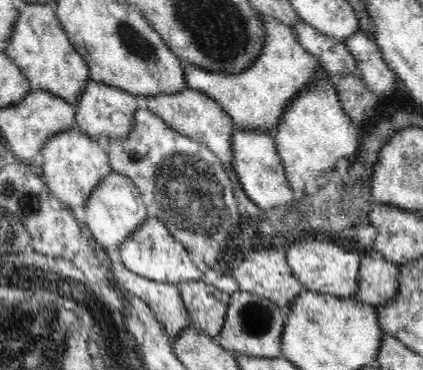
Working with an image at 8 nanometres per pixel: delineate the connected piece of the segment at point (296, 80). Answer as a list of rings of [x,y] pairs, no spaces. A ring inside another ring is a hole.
[[[264,16],[262,26],[266,31],[264,49],[248,69],[227,75],[224,72],[214,73],[208,69],[184,63],[184,74],[186,74],[188,87],[217,101],[238,128],[259,129],[273,136],[280,125],[282,113],[288,109],[290,101],[310,81],[314,81],[316,75],[322,75],[325,69],[318,58],[302,47],[295,31],[288,25],[276,21],[273,17]]]

